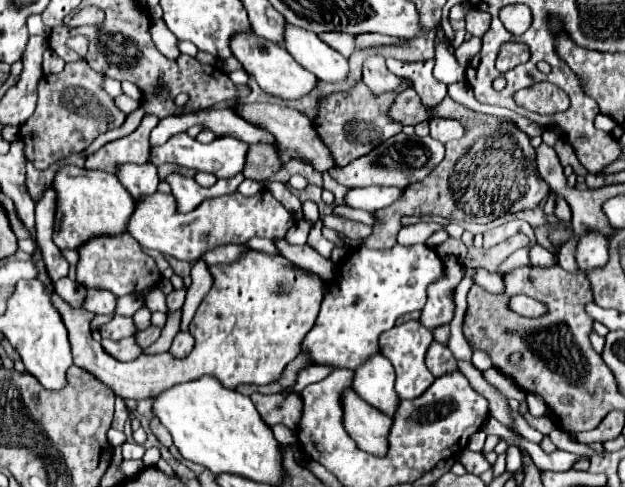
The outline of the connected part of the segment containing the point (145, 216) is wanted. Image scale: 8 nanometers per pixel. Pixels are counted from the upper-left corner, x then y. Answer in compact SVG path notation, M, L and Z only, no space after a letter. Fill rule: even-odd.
M262 189L254 197L244 197L240 193L206 199L190 213L180 213L174 195L154 193L142 201L136 201L136 211L128 221L128 233L144 247L156 249L164 255L172 255L182 261L198 261L206 251L228 245L246 243L252 237L266 237L270 241L284 239L286 231L296 223L294 215L286 211L270 191Z

